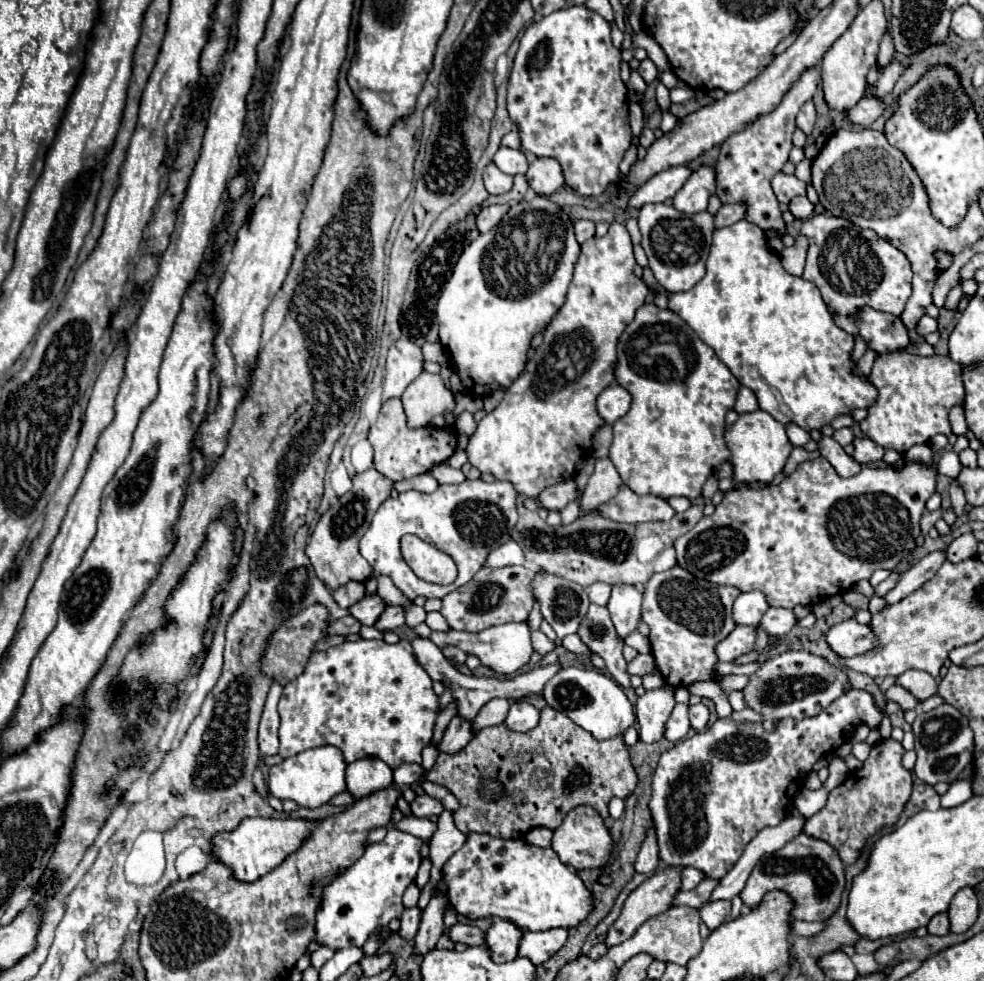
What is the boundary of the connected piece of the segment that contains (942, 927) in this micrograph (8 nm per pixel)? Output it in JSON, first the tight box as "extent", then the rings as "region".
{"extent":[928,912,950,936],"region":[[[942,912],[942,914],[936,914],[930,924],[928,924],[928,932],[934,934],[934,936],[944,936],[950,932],[950,920],[948,920],[948,914]]]}

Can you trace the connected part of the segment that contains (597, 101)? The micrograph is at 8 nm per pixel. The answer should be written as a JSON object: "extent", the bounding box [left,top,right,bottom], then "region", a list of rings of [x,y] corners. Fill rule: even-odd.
{"extent":[508,6,632,196],"region":[[[572,6],[566,10],[558,10],[552,12],[550,16],[544,16],[540,20],[536,20],[532,26],[526,28],[524,36],[520,38],[520,48],[514,56],[514,66],[510,72],[510,82],[508,82],[508,114],[510,120],[518,126],[523,150],[535,157],[554,158],[560,162],[562,172],[564,172],[564,180],[566,184],[578,192],[580,196],[600,196],[610,184],[620,180],[620,172],[618,172],[618,164],[624,158],[624,152],[630,148],[632,144],[632,132],[630,132],[630,124],[628,124],[628,104],[626,104],[626,86],[620,78],[620,50],[616,50],[612,46],[610,40],[610,22],[606,18],[602,18],[598,12],[586,8],[586,6]]]}

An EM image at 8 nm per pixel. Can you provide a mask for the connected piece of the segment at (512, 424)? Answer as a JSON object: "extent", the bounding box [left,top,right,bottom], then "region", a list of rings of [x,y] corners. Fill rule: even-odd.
{"extent":[465,222,648,498],"region":[[[618,222],[610,224],[610,230],[602,238],[592,238],[582,244],[582,252],[578,258],[578,264],[574,268],[574,278],[570,282],[566,302],[560,308],[560,312],[554,316],[554,320],[544,330],[544,342],[538,348],[536,356],[528,360],[524,374],[506,388],[506,394],[502,402],[486,414],[478,426],[476,432],[470,436],[470,442],[465,452],[472,466],[476,466],[480,472],[492,474],[496,480],[512,482],[514,490],[518,494],[524,494],[528,498],[536,498],[544,488],[572,480],[576,474],[576,462],[588,454],[588,448],[592,446],[594,432],[604,424],[604,420],[596,412],[596,398],[598,394],[614,380],[614,364],[616,364],[616,342],[624,328],[634,320],[634,312],[644,304],[644,298],[648,294],[646,284],[634,276],[634,254],[632,254],[632,242],[626,228]],[[568,332],[584,332],[584,338],[592,340],[592,348],[596,348],[596,360],[588,366],[588,372],[580,376],[580,380],[572,380],[568,388],[556,388],[556,392],[544,392],[544,396],[536,396],[536,388],[532,388],[532,380],[536,380],[536,368],[540,368],[540,360],[544,360],[544,352],[548,352],[548,344],[552,344],[552,336],[568,336]]]}

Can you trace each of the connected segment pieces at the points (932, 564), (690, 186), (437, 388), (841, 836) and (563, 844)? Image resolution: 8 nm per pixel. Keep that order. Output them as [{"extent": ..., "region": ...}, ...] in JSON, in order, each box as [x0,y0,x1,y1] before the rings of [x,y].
[{"extent":[884,550,946,606],"region":[[[934,550],[928,556],[924,556],[916,566],[912,566],[908,572],[900,574],[896,586],[884,594],[884,606],[900,602],[904,596],[912,594],[914,590],[922,588],[934,574],[936,570],[946,562],[946,552]]]},{"extent":[674,166,716,214],"region":[[[700,166],[686,184],[674,196],[674,208],[688,214],[704,212],[708,198],[716,192],[716,170],[712,166]]]},{"extent":[402,372,454,430],"region":[[[422,372],[402,394],[402,404],[406,412],[406,424],[412,430],[430,426],[430,420],[438,414],[442,414],[446,422],[454,422],[454,396],[444,386],[440,374]]]},{"extent":[804,738,912,864],"region":[[[892,738],[880,740],[876,746],[872,746],[872,752],[864,766],[850,772],[846,780],[830,792],[826,806],[806,820],[804,832],[836,848],[844,864],[856,862],[866,840],[880,828],[896,824],[904,804],[910,798],[912,774],[902,766],[902,754],[902,744]]]},{"extent":[552,806,612,870],"region":[[[576,806],[568,816],[564,816],[560,828],[554,830],[552,836],[552,848],[558,854],[560,862],[566,866],[572,866],[574,870],[586,870],[586,868],[600,868],[608,862],[610,850],[612,850],[612,838],[604,826],[604,820],[600,814],[590,806]]]}]

